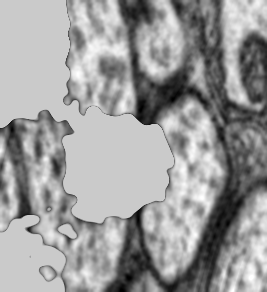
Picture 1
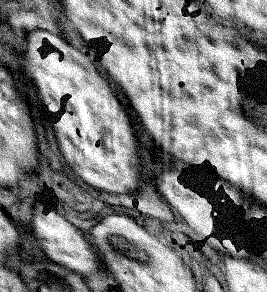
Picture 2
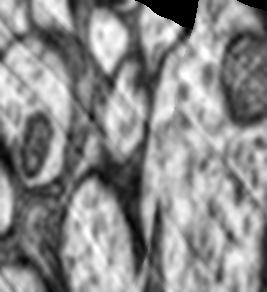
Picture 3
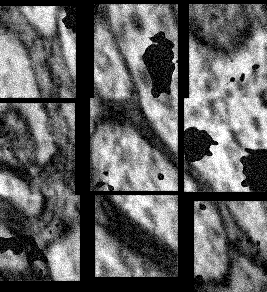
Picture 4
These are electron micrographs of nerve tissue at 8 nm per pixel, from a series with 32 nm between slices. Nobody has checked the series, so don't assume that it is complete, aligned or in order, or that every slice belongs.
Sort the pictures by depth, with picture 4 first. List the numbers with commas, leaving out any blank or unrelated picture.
4, 1, 3, 2

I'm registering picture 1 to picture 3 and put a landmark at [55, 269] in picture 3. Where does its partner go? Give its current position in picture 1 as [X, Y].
[233, 191]

